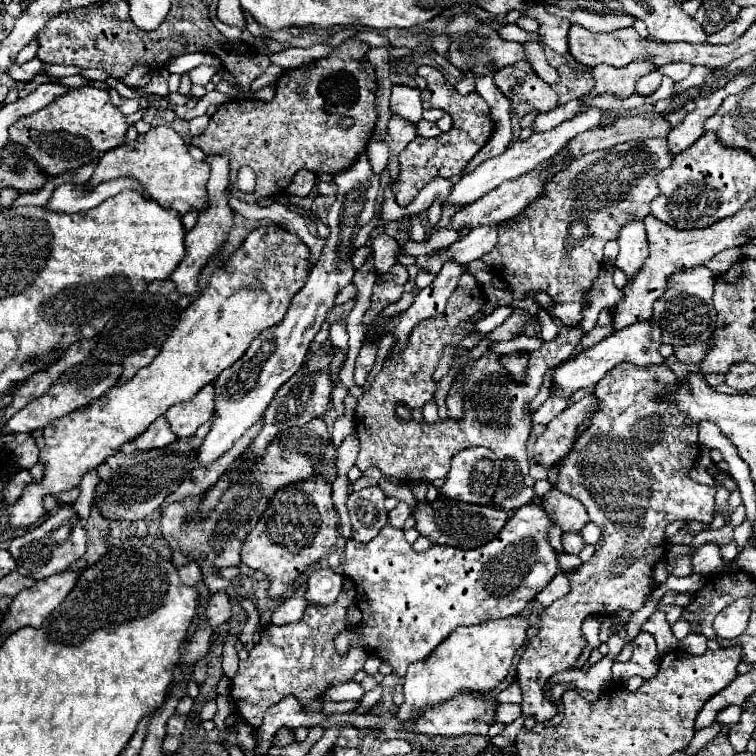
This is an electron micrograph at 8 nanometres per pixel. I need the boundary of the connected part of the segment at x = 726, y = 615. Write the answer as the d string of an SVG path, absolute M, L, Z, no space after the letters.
M747 598L735 600L735 604L729 604L729 608L719 612L719 616L715 618L713 624L715 634L719 638L735 638L743 634L749 622L749 614L751 614L751 600Z

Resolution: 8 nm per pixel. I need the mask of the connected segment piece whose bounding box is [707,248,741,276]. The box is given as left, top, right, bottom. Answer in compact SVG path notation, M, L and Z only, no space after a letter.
M729 248L729 250L723 250L721 254L717 254L715 258L711 258L707 262L707 268L719 276L719 274L725 274L729 270L729 266L739 260L741 260L741 248Z

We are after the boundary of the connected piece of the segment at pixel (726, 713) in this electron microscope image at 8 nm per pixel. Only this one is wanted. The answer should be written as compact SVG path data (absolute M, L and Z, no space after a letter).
M731 706L731 708L725 708L721 714L719 714L719 718L717 718L717 722L723 722L723 724L737 724L739 722L739 718L741 718L741 708L739 706Z

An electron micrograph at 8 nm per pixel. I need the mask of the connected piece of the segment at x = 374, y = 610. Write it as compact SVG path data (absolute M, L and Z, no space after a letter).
M535 496L533 502L515 510L503 526L503 532L491 544L475 550L459 550L435 544L425 552L415 552L405 540L403 530L385 526L379 536L367 544L347 540L343 574L355 582L357 606L363 614L361 624L337 636L337 652L347 652L351 642L363 644L369 654L393 666L397 676L405 676L409 664L425 660L453 628L475 626L493 618L517 616L559 572L559 562L553 546L549 544L549 528L555 526L553 518L543 508L543 498Z

